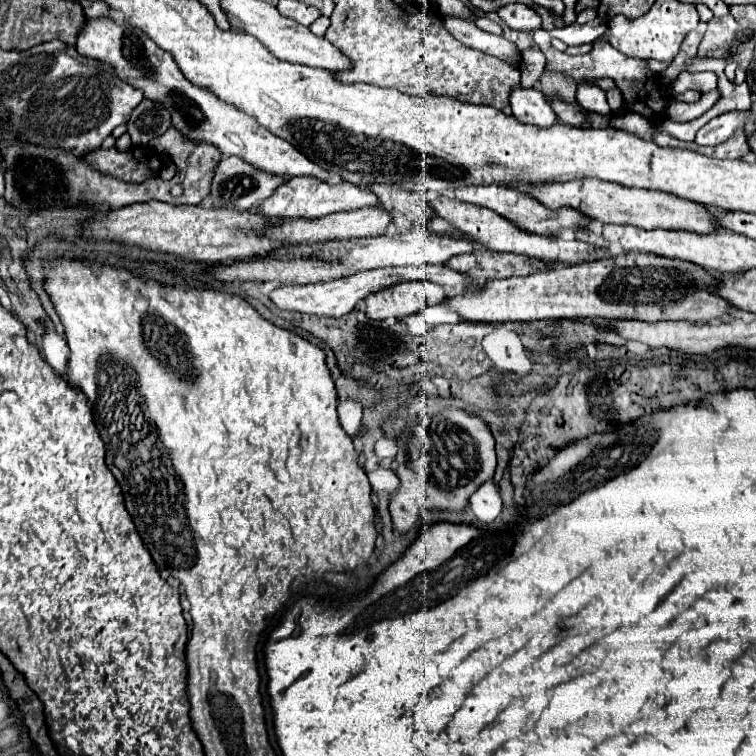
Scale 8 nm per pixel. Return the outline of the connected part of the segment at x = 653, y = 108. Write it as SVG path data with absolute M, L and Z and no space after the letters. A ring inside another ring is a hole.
M539 28L533 32L533 40L535 44L539 46L539 50L545 54L547 58L547 64L545 64L545 70L547 72L559 72L559 74L567 74L571 78L577 80L577 84L593 84L593 80L597 78L611 78L623 98L625 98L625 108L629 112L635 112L637 114L643 114L645 118L649 120L659 120L661 118L661 112L663 112L663 106L667 104L667 98L661 98L661 94L655 94L657 92L657 84L655 84L655 74L647 70L647 64L645 60L639 60L639 58L629 58L625 54L621 54L619 50L615 50L613 46L609 46L609 42L593 42L593 50L585 56L567 56L565 52L559 52L551 46L551 32ZM639 84L645 88L645 93L641 93L641 89L635 88L635 85L639 87ZM639 94L642 98L639 100Z

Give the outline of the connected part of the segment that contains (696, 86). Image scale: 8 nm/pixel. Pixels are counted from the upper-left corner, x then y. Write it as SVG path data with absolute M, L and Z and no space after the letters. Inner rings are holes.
M681 72L677 80L671 84L671 95L677 96L686 90L697 92L711 92L717 88L717 76L715 72Z

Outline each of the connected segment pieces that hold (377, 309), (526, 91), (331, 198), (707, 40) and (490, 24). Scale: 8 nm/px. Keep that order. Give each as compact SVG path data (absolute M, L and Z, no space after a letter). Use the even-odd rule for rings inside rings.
M399 282L389 290L379 290L363 300L365 314L373 320L403 318L417 314L429 304L437 304L445 298L445 290L433 282Z
M515 86L511 92L511 108L513 108L513 116L523 124L533 124L541 128L549 128L557 124L557 116L553 114L553 108L537 88Z
M301 176L301 178L289 178L285 180L273 196L265 198L265 202L259 202L259 212L261 216L267 218L317 218L325 216L331 212L339 210L355 210L361 206L375 206L379 204L379 198L373 192L361 192L355 184L341 182L341 184L329 184L329 182L319 182L317 178Z
M731 14L723 16L723 18L713 16L709 20L709 28L705 32L705 38L701 40L697 58L699 60L705 60L707 58L707 52L711 52L711 50L735 46L739 42L739 38L737 38L737 32L739 30L741 30L741 26L739 26L739 22Z
M475 18L475 24L481 28L481 30L485 30L485 32L491 32L491 34L497 34L497 36L503 36L503 28L497 24L497 22L493 22L493 20L489 20L489 18Z

